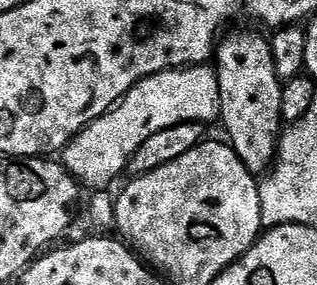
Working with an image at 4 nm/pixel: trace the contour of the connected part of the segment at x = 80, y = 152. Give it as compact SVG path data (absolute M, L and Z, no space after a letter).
M203 64L165 70L137 82L113 110L84 127L61 151L60 158L79 183L106 188L109 182L127 173L130 158L156 132L185 122L209 124L221 112L222 93L218 90L217 69Z

